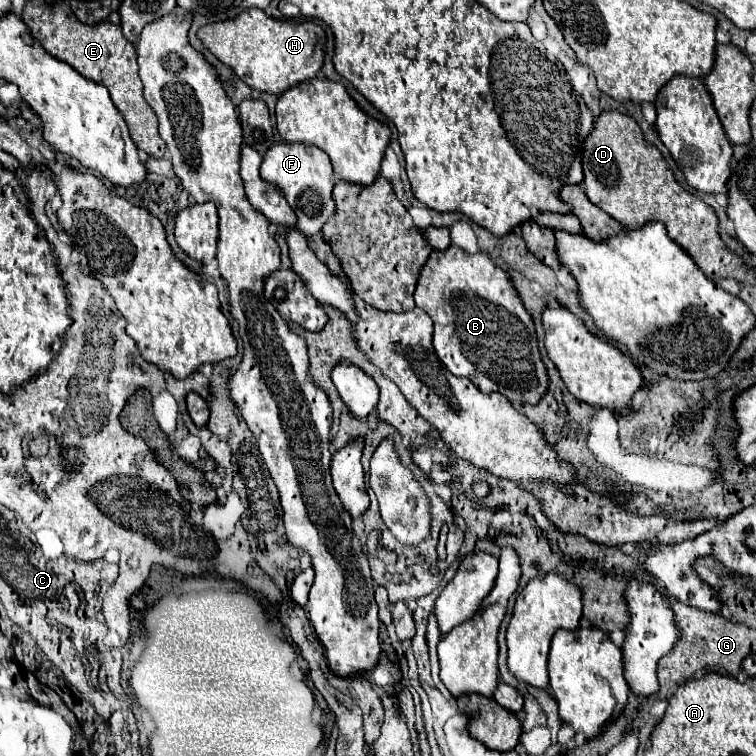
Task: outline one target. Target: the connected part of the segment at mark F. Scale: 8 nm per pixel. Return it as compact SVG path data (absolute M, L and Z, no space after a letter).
M277 143L273 145L261 163L259 171L261 179L275 185L291 205L291 209L297 215L297 231L305 235L315 235L321 231L321 227L327 223L331 213L335 211L335 203L331 197L333 191L333 169L327 153L323 153L315 145L305 143Z

